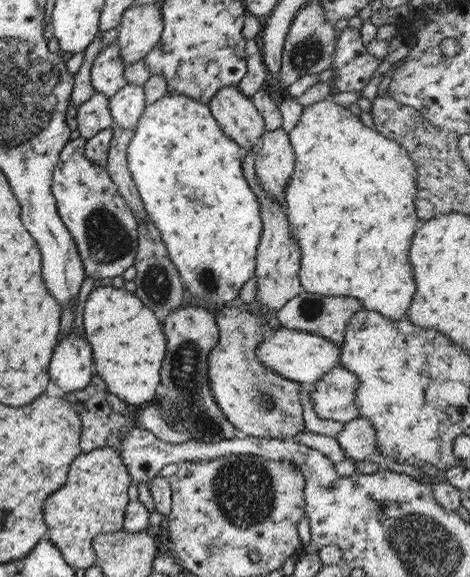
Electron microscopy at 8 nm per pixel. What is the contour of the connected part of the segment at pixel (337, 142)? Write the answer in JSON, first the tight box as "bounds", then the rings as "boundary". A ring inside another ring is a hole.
{"bounds":[283,99,421,322],"boundary":[[[322,99],[309,106],[302,107],[302,113],[295,126],[287,133],[287,138],[293,148],[294,167],[291,176],[288,178],[286,189],[283,190],[283,204],[286,208],[287,222],[289,222],[289,232],[297,248],[299,248],[299,268],[298,279],[303,291],[310,294],[323,294],[323,296],[343,296],[357,298],[361,302],[362,309],[375,310],[389,322],[399,320],[406,314],[406,310],[411,303],[411,297],[415,293],[415,282],[411,272],[411,264],[408,262],[408,250],[411,246],[411,239],[415,229],[418,228],[421,221],[415,214],[415,168],[411,158],[407,156],[407,150],[399,146],[395,140],[385,138],[377,130],[370,129],[363,125],[357,116],[341,105],[332,101]]]}

